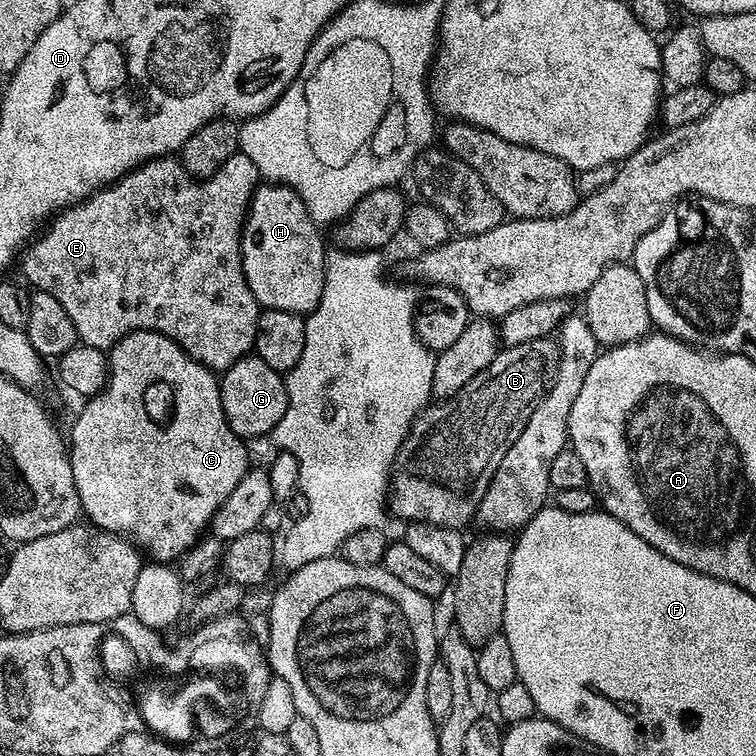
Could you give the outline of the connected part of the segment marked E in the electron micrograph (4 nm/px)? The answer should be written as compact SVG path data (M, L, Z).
M237 150L235 154L207 180L197 180L179 159L172 156L161 156L154 160L148 160L139 168L133 168L120 179L106 188L93 192L84 200L65 208L53 215L47 221L46 227L27 245L23 253L24 276L23 279L35 291L54 294L58 302L70 314L70 322L74 322L76 339L79 343L95 348L110 350L123 336L129 332L161 332L170 337L176 345L186 354L193 356L199 364L205 364L217 374L222 374L234 362L249 355L256 343L256 323L261 314L259 302L254 298L250 286L246 282L246 274L242 270L242 254L240 253L240 234L244 230L244 218L248 214L248 206L252 202L252 193L261 183L262 177L258 166L246 158L246 154Z

